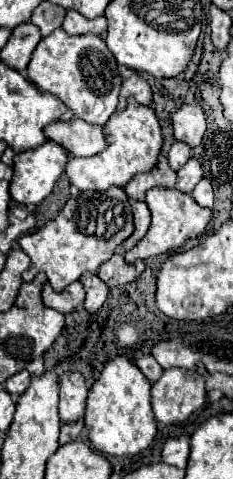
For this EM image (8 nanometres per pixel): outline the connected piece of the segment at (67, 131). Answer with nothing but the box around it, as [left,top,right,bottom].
[46,118,108,156]

